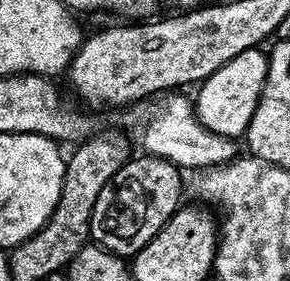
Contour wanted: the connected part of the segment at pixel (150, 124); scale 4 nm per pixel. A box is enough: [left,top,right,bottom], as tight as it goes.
[134,92,239,172]

